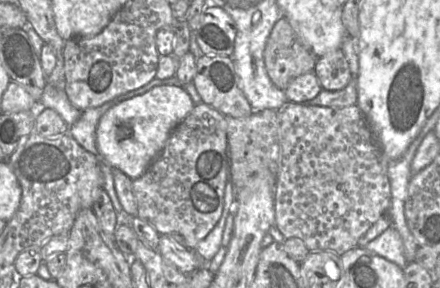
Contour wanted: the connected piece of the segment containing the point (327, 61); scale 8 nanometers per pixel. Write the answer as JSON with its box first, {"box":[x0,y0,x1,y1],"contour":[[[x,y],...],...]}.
{"box":[313,49,353,91],"contour":[[[341,49],[318,57],[313,72],[322,89],[329,91],[341,90],[353,80],[349,63]]]}

